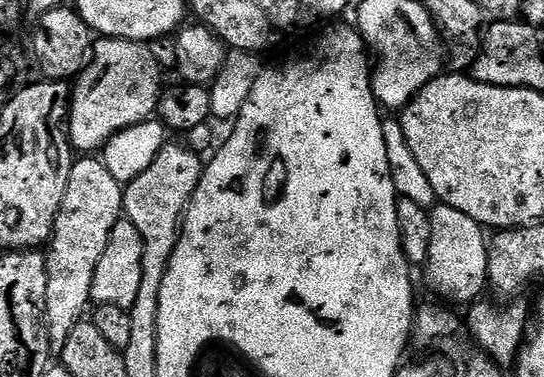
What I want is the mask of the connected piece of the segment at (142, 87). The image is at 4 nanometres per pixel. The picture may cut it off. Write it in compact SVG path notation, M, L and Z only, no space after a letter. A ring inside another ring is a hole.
M101 38L93 47L93 58L89 62L89 67L77 75L71 90L67 119L69 145L77 152L101 152L119 132L141 122L150 121L157 113L157 105L163 93L161 76L163 69L156 62L146 43L133 42L130 38Z

